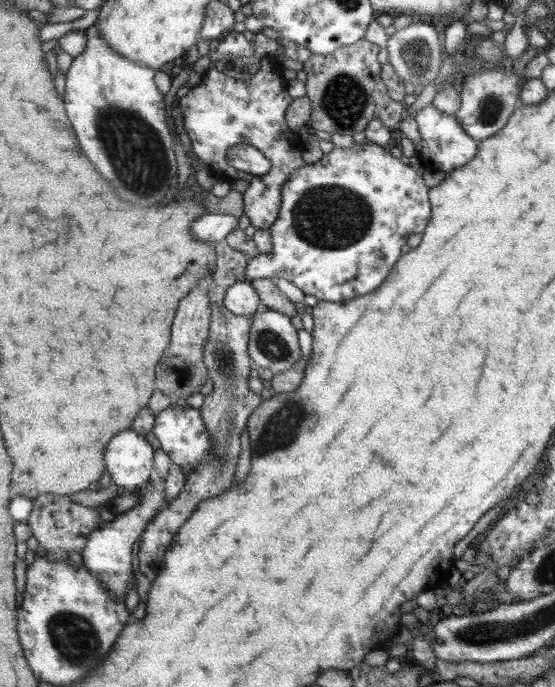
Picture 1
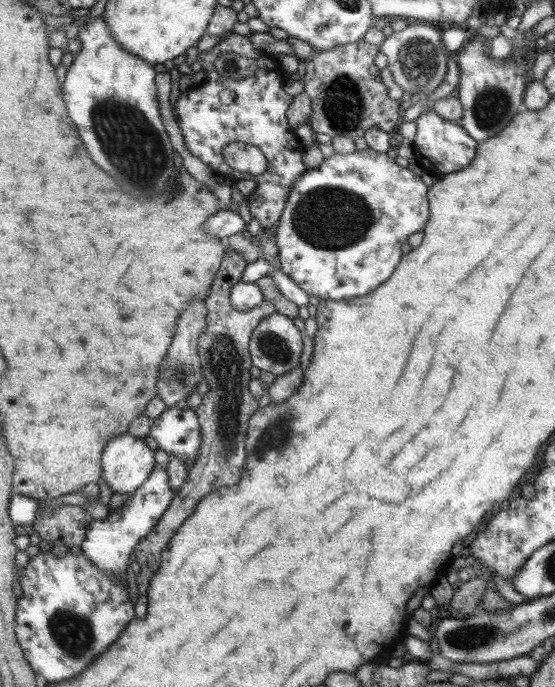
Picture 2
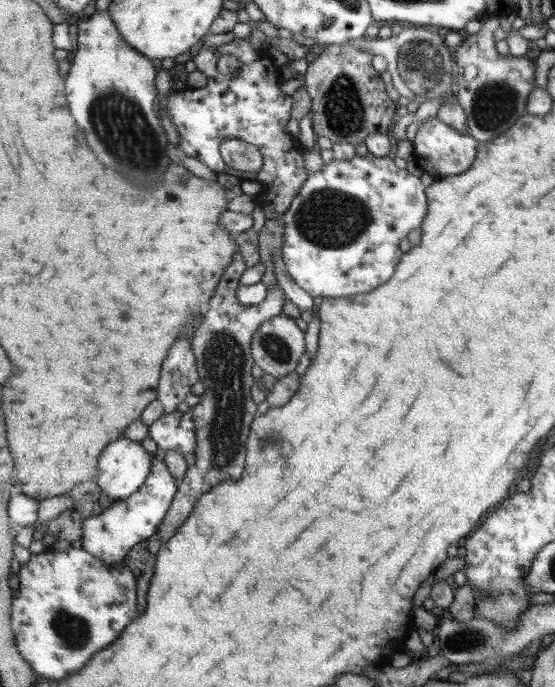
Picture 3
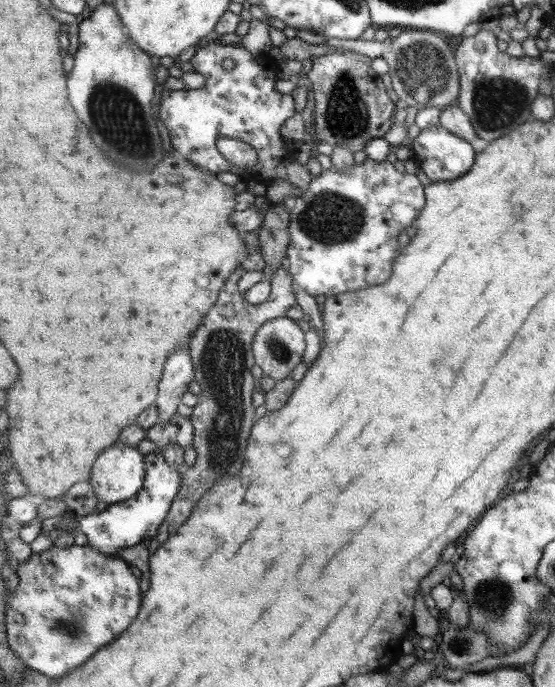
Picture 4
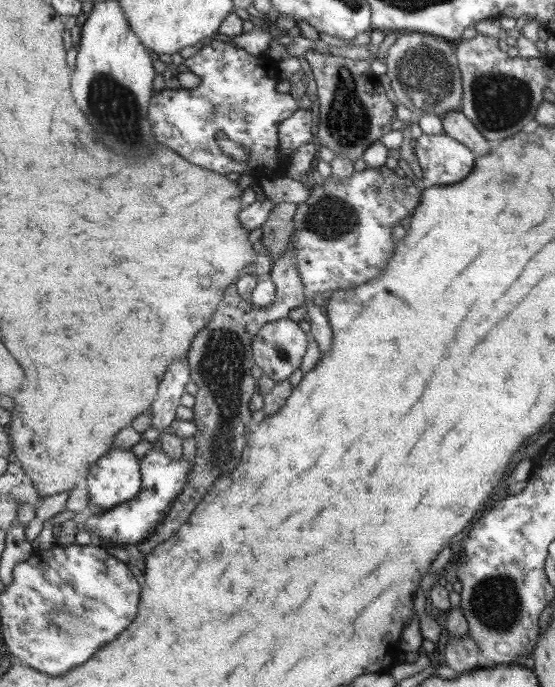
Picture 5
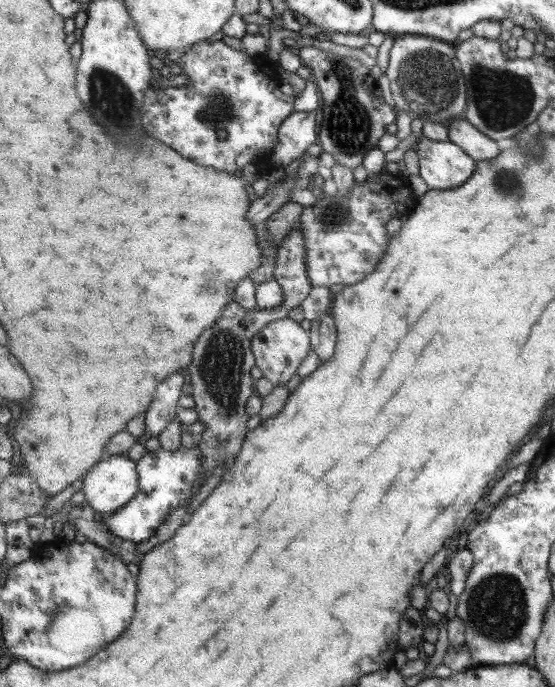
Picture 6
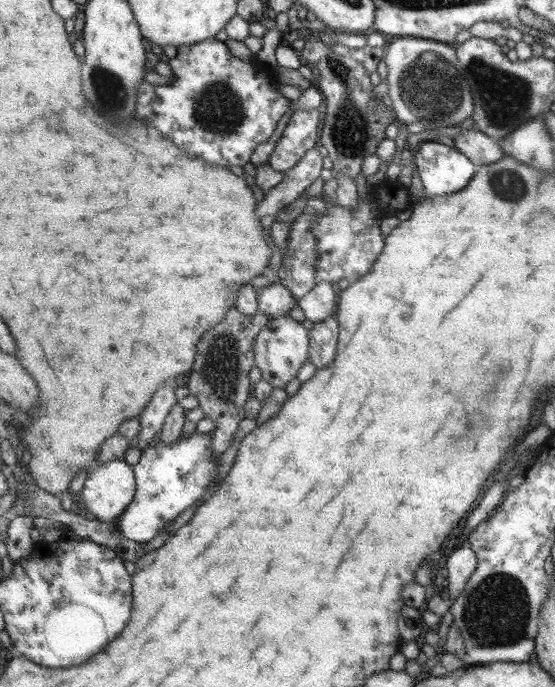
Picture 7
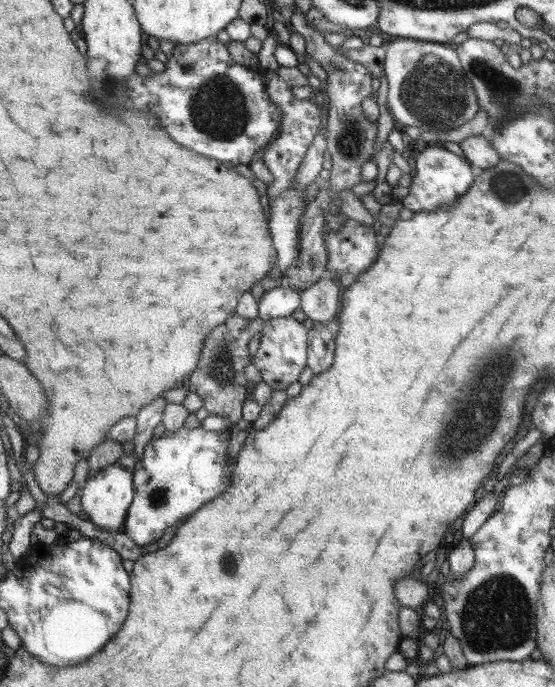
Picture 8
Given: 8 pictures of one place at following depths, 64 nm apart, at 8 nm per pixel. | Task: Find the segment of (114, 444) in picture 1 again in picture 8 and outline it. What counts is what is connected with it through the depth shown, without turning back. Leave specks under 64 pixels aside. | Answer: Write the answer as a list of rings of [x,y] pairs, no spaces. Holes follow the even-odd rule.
[[[118,463],[107,464],[105,468],[97,470],[91,480],[86,481],[81,489],[80,505],[83,512],[87,514],[88,521],[95,524],[109,534],[120,534],[122,532],[125,516],[128,508],[135,498],[135,490],[132,486],[132,473]]]

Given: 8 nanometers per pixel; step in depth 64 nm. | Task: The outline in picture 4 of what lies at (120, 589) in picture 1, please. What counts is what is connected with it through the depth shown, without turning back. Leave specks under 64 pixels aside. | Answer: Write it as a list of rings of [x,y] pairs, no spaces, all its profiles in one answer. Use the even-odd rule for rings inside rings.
[[[150,451],[144,455],[145,476],[144,485],[137,495],[119,503],[109,504],[100,512],[77,518],[77,528],[86,536],[92,549],[97,549],[109,557],[117,557],[117,551],[139,544],[155,536],[158,527],[167,518],[173,499],[176,498],[182,478],[173,465],[165,463],[163,454]]]

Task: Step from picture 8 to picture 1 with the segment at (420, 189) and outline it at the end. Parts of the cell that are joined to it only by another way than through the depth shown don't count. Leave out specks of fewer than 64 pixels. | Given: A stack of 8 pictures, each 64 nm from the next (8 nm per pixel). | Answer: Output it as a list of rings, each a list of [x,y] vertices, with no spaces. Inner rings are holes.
[[[431,102],[425,108],[417,110],[414,119],[417,123],[421,148],[417,156],[424,165],[425,171],[441,170],[441,172],[449,173],[455,170],[456,167],[467,164],[475,156],[477,142],[465,134],[465,131],[459,126],[454,116],[443,114]]]

